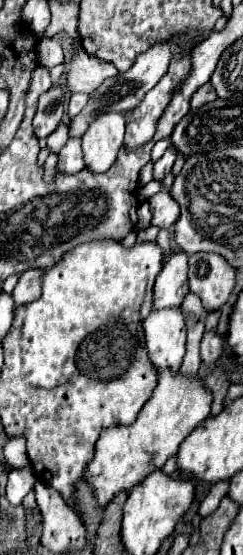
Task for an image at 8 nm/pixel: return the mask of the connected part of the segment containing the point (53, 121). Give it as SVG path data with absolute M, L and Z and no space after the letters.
M51 87L51 91L39 97L39 109L33 117L33 135L37 139L49 137L61 123L63 113L65 113L63 91L59 87Z

